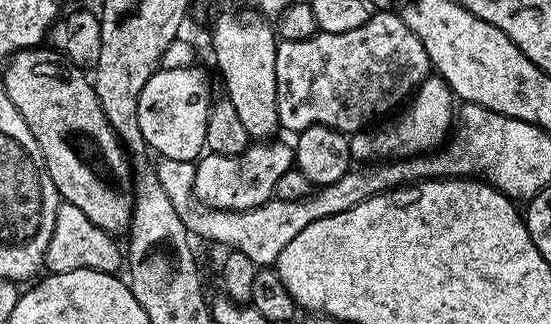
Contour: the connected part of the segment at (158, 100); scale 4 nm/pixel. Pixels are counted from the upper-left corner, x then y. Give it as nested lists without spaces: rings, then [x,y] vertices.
[[[198,65],[155,71],[155,75],[141,88],[141,100],[137,104],[137,124],[141,124],[141,136],[156,155],[173,160],[195,162],[204,153],[207,144],[207,121],[213,105],[211,86],[207,74]]]

